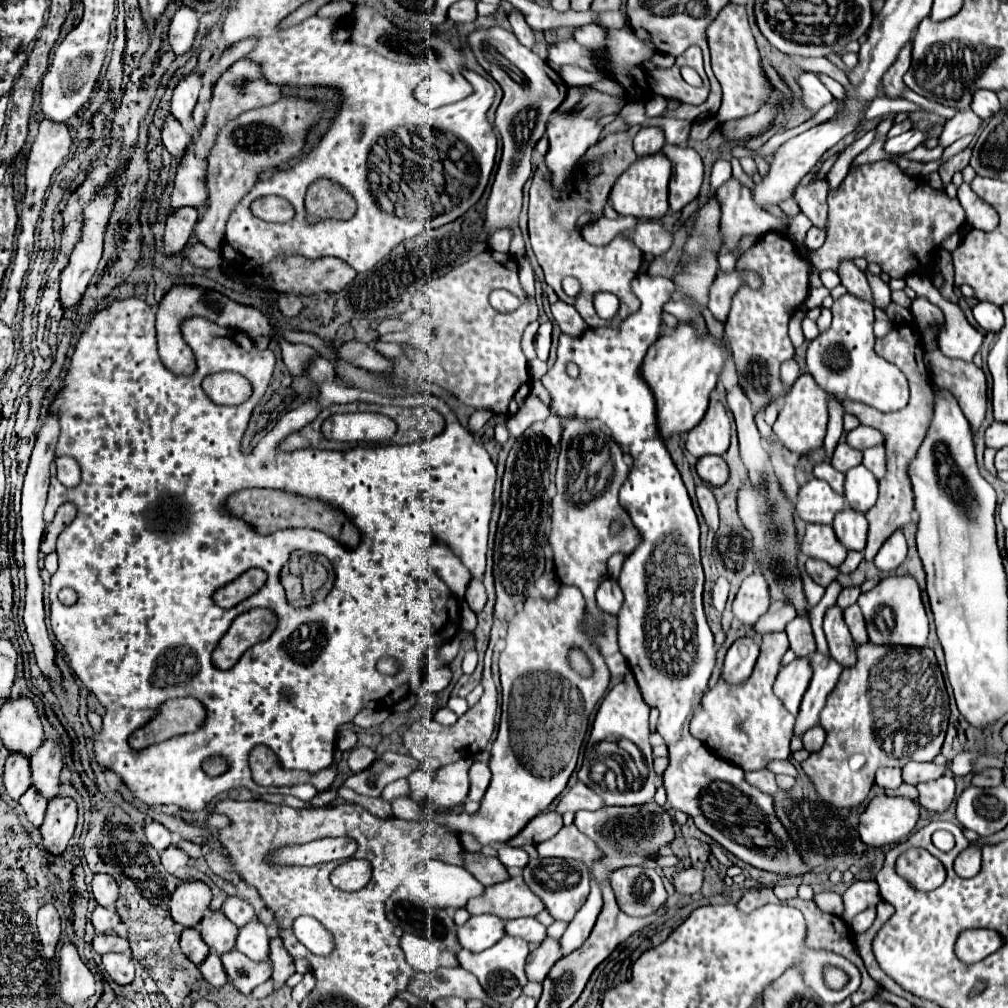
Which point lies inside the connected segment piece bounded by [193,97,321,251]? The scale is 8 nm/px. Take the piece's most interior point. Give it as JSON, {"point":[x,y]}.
{"point":[260,138]}

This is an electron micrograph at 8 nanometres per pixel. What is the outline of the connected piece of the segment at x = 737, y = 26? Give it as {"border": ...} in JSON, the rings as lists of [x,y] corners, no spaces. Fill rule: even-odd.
{"border":[[[729,3],[707,29],[707,37],[709,37],[713,73],[723,87],[723,103],[715,119],[719,123],[725,123],[729,119],[753,115],[761,107],[761,103],[769,99],[771,87],[761,71],[761,57],[759,57],[755,39],[751,37],[751,27],[747,23],[745,7]],[[729,71],[731,71],[731,77],[729,77]]]}

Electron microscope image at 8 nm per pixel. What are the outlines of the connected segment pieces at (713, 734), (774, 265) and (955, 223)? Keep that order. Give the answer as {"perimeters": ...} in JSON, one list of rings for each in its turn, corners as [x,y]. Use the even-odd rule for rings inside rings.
{"perimeters":[[[[785,631],[765,635],[761,641],[759,659],[749,681],[741,685],[727,685],[723,681],[717,681],[719,687],[715,685],[713,689],[709,689],[709,693],[705,693],[699,715],[695,713],[695,717],[691,719],[691,735],[705,743],[711,753],[737,763],[743,771],[763,769],[771,759],[787,759],[791,753],[789,741],[793,737],[795,717],[785,711],[783,703],[773,693],[779,663],[787,649],[789,641]]],[[[769,231],[739,257],[737,269],[755,271],[763,279],[763,285],[759,289],[751,289],[747,285],[739,287],[733,295],[733,307],[725,321],[725,339],[731,345],[737,363],[739,383],[755,409],[767,407],[785,393],[779,379],[779,367],[795,353],[787,335],[787,323],[791,313],[807,299],[809,293],[811,263],[801,257],[795,245],[785,237],[787,235],[783,233]]],[[[875,161],[861,165],[843,179],[843,183],[829,191],[827,197],[827,241],[819,249],[809,253],[817,271],[837,269],[837,261],[865,257],[883,267],[889,277],[905,277],[911,271],[923,271],[935,261],[935,249],[941,241],[957,231],[965,213],[957,199],[949,199],[945,193],[937,193],[927,181],[915,181],[905,175],[893,161]]]]}

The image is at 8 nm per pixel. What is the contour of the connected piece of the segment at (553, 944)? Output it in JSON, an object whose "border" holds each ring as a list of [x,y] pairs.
{"border":[[[545,939],[535,951],[529,953],[525,963],[525,973],[529,981],[543,983],[549,969],[555,965],[555,961],[561,959],[561,947],[557,939]]]}

